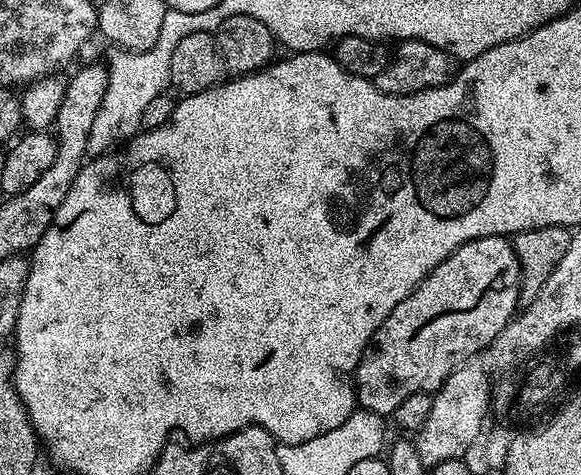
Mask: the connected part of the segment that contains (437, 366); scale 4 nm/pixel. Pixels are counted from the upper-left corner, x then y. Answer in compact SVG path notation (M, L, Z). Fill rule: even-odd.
M486 236L485 238L477 238L470 240L461 245L457 250L453 250L449 254L449 258L445 258L445 262L441 262L437 267L428 274L423 281L409 294L409 298L405 298L405 302L397 302L397 306L393 310L393 314L389 314L389 318L385 318L385 322L381 322L381 326L373 334L373 338L367 343L367 348L361 354L359 365L355 368L355 399L360 409L376 412L384 418L390 417L397 410L397 406L401 406L401 402L405 402L405 398L409 398L409 394L417 394L418 392L430 392L432 394L442 388L443 383L450 378L458 368L462 368L482 348L490 349L494 345L497 334L501 334L501 330L505 330L505 326L511 321L512 316L516 315L519 308L519 259L515 253L515 245L507 236Z

